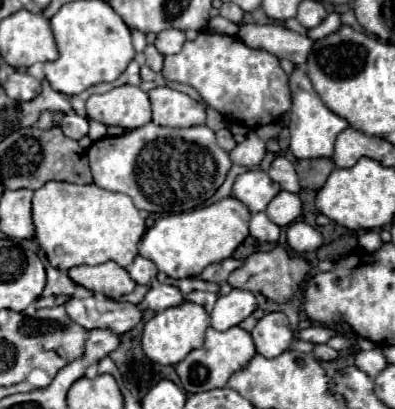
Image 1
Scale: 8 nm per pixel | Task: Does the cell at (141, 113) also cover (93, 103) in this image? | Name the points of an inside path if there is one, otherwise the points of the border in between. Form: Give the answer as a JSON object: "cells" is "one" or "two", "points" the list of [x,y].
{"cells":"one","points":[[136,99]]}

